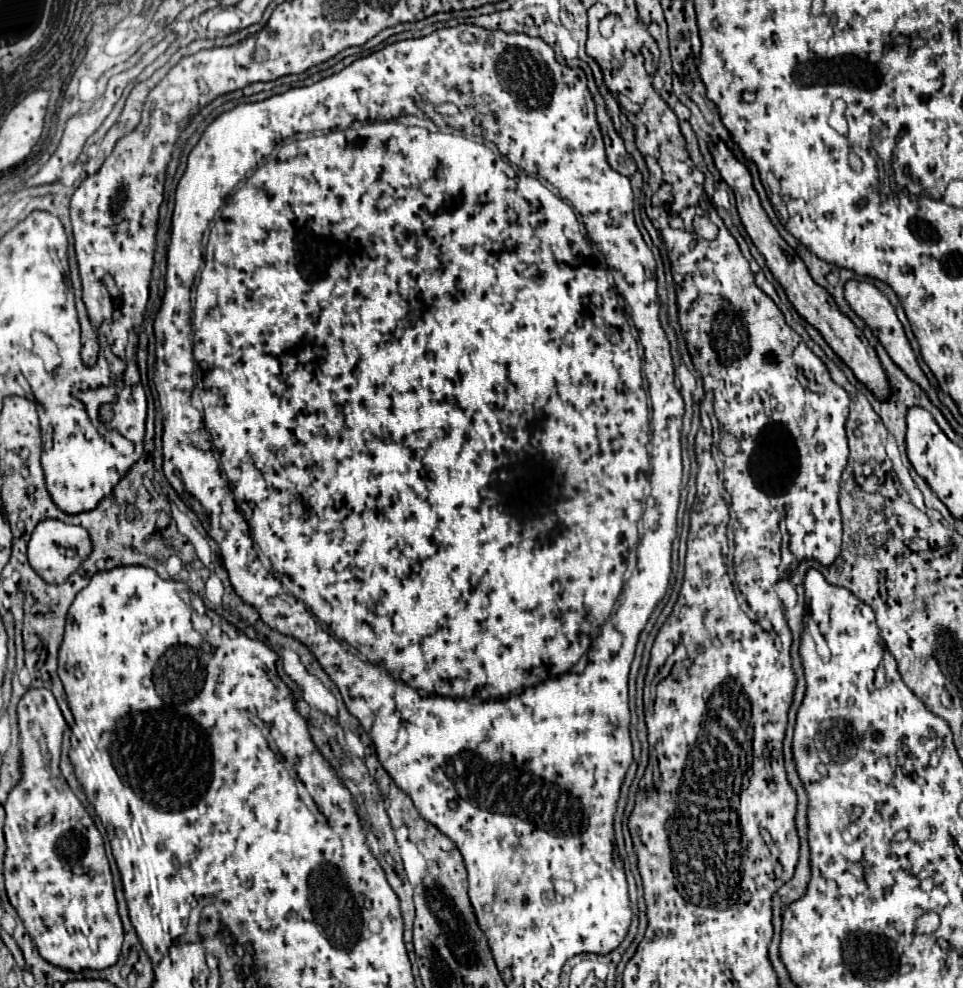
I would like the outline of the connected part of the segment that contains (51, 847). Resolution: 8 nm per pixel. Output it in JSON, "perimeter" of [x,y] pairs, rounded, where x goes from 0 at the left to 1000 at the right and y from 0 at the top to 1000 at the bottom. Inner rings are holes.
{"perimeter":[[[31,696],[23,704],[19,713],[19,735],[23,765],[39,765],[39,769],[35,773],[31,771],[35,779],[23,787],[4,814],[4,891],[10,915],[23,929],[44,970],[54,978],[73,984],[114,980],[123,974],[129,953],[117,887],[106,844],[60,778],[70,733],[52,698]],[[44,757],[50,759],[50,767],[46,767]],[[54,784],[62,789],[64,802],[54,796]]]}

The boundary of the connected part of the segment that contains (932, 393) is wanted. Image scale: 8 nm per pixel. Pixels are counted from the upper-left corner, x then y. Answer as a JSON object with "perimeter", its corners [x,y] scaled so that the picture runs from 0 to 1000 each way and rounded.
{"perimeter":[[[881,283],[879,289],[876,289],[876,300],[879,300],[883,312],[885,312],[885,314],[903,330],[903,334],[912,340],[912,344],[916,346],[916,350],[920,352],[920,356],[924,358],[924,362],[933,368],[933,372],[935,372],[945,385],[953,387],[953,391],[957,391],[957,395],[960,395],[960,397],[966,401],[966,405],[974,411],[976,405],[974,405],[974,401],[972,401],[972,395],[966,391],[962,379],[960,379],[957,372],[953,370],[953,364],[951,364],[951,360],[949,360],[949,356],[947,356],[947,352],[945,352],[945,348],[943,348],[943,342],[941,342],[938,329],[935,324],[933,324],[933,320],[930,320],[930,316],[928,316],[928,310],[924,308],[924,304],[922,304],[908,287],[903,287],[903,285],[893,285],[893,283]]]}

